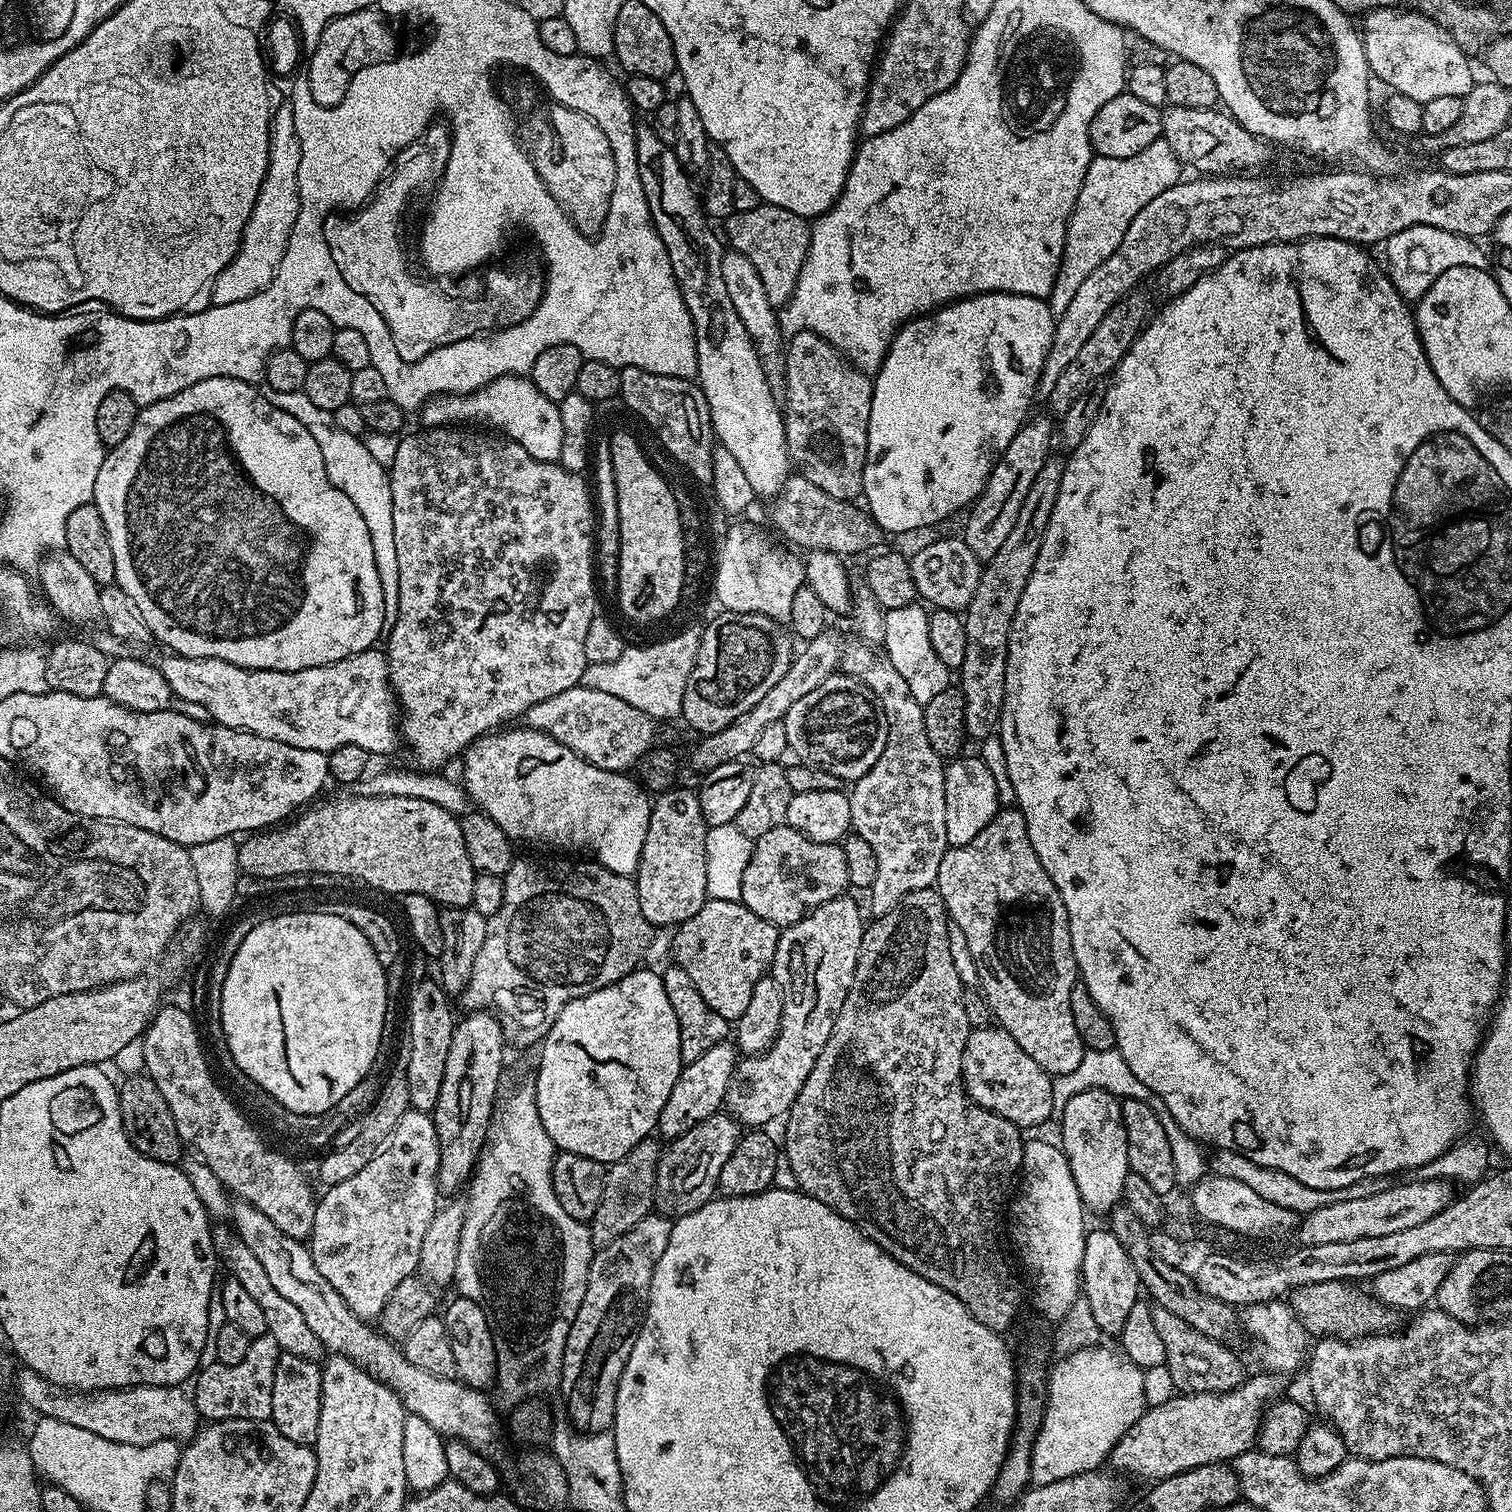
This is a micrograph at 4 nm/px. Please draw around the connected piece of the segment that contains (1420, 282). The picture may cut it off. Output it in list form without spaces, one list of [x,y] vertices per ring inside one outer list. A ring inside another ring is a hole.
[[[1410,226],[1406,230],[1398,230],[1383,245],[1382,251],[1388,259],[1386,271],[1398,294],[1409,302],[1415,302],[1438,282],[1446,270],[1454,270],[1454,266],[1474,266],[1488,268],[1490,256],[1479,248],[1477,241],[1470,236],[1459,236],[1450,230],[1438,230],[1438,226]]]

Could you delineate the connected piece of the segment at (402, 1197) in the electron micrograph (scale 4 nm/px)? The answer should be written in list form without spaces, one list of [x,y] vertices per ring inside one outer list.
[[[410,1110],[398,1118],[392,1139],[354,1178],[338,1182],[316,1201],[314,1226],[310,1237],[310,1249],[314,1266],[319,1273],[342,1294],[346,1306],[358,1318],[372,1322],[382,1314],[388,1300],[394,1294],[394,1286],[419,1269],[422,1254],[422,1238],[430,1227],[438,1207],[438,1130],[427,1112]]]

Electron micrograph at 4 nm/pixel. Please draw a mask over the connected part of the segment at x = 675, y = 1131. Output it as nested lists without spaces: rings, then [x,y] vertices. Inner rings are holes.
[[[725,1042],[706,1050],[702,1058],[694,1058],[694,1062],[684,1064],[678,1074],[678,1082],[674,1082],[674,1090],[670,1090],[670,1098],[666,1098],[666,1106],[662,1106],[659,1135],[668,1142],[677,1140],[682,1134],[686,1134],[686,1130],[698,1126],[698,1122],[706,1122],[706,1118],[721,1111],[737,1063],[738,1053],[735,1047]]]

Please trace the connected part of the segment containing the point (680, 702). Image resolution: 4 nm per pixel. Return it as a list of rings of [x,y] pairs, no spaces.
[[[686,630],[657,639],[660,640],[657,644],[648,644],[645,648],[625,647],[623,654],[614,658],[614,662],[589,664],[584,672],[583,687],[606,690],[606,694],[614,694],[614,698],[622,698],[622,702],[642,706],[649,714],[683,713],[686,682],[690,678],[690,670],[694,670],[700,633],[698,630]]]

